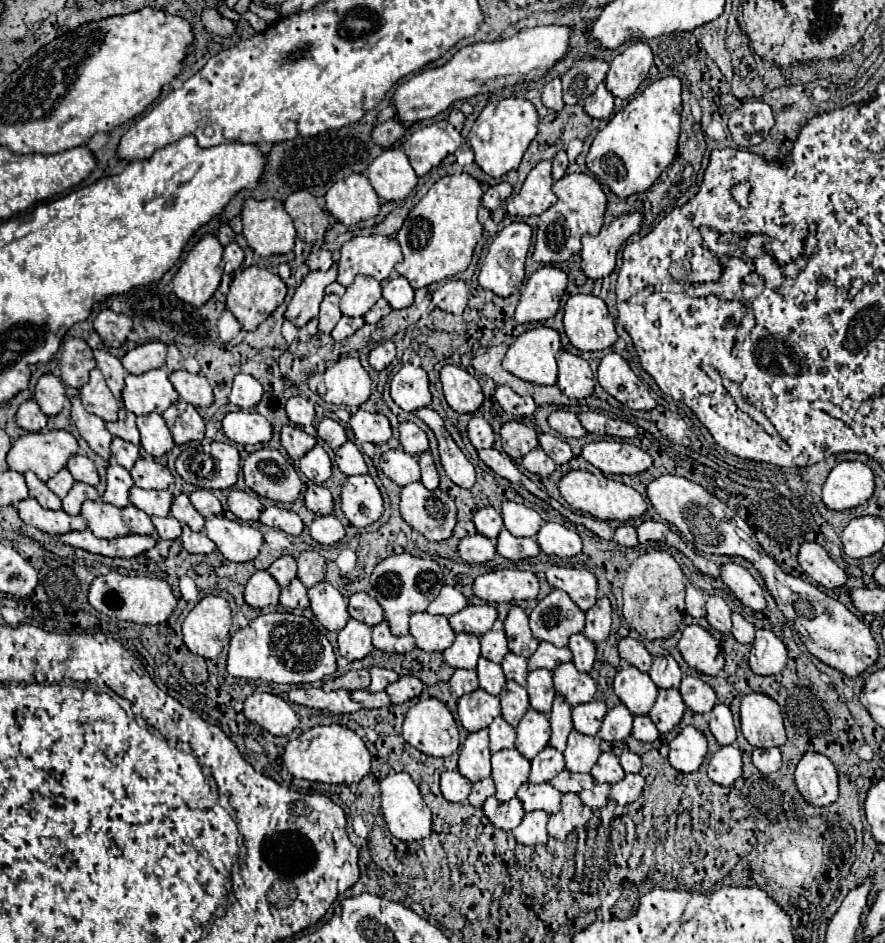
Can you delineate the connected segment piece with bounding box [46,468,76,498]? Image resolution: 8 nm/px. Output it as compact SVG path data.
M62 468L54 478L50 478L46 484L48 484L48 488L58 496L58 498L64 498L68 492L70 492L70 488L74 486L74 478L72 478L72 474L66 470L66 468Z

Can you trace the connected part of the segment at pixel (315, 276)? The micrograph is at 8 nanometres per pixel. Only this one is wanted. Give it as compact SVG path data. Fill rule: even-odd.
M336 264L328 272L310 272L302 284L296 288L284 318L288 318L296 328L302 328L308 320L318 316L318 306L324 298L324 288L336 282Z

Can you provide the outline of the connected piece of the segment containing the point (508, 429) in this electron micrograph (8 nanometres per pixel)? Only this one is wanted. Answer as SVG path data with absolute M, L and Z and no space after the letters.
M506 422L500 430L502 436L502 448L504 452L520 462L530 450L538 448L538 434L536 430L520 424L520 422Z

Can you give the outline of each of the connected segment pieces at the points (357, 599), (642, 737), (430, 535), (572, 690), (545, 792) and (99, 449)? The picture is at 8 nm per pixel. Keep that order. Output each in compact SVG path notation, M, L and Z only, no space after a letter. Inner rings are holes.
M358 592L354 596L350 596L350 604L348 604L348 614L354 620L360 620L368 626L376 626L384 620L384 610L380 608L380 604L368 596L366 592Z
M636 716L632 736L640 742L654 742L660 736L660 732L656 730L656 726L652 724L652 720L648 716Z
M422 482L402 488L400 514L406 524L430 542L442 542L452 536L456 526L456 506L442 490L428 490Z
M572 662L560 664L552 672L552 680L554 680L556 692L570 706L578 706L578 704L586 704L586 702L592 702L594 700L594 694L596 694L594 680L588 674L578 672Z
M548 782L544 784L522 784L516 792L524 812L544 810L546 814L556 814L560 810L560 798L562 794L556 792Z
M70 398L70 402L72 402L72 420L74 420L80 436L88 442L88 446L98 456L110 460L112 458L112 450L110 450L112 434L106 430L104 420L86 412L80 398Z

